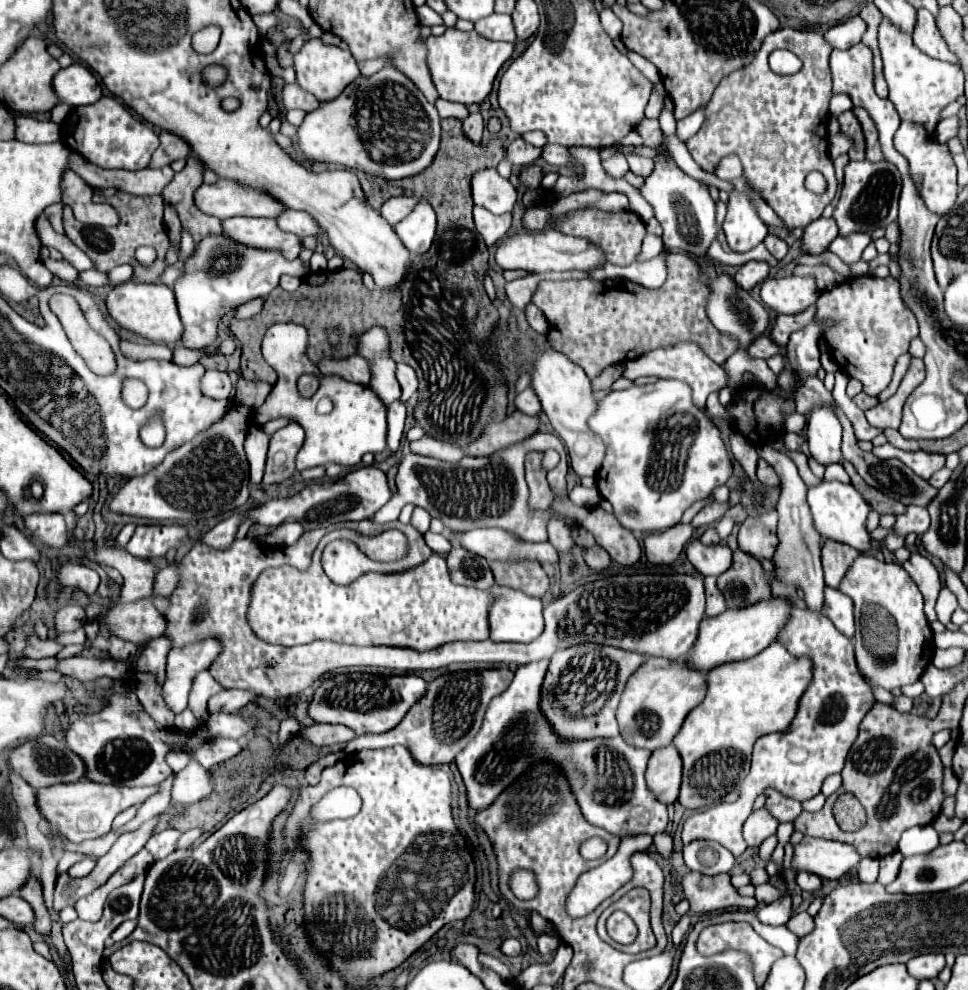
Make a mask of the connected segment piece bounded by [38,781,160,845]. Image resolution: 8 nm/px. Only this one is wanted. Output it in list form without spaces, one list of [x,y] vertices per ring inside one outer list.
[[[78,781],[74,785],[52,785],[50,789],[38,791],[40,813],[48,819],[54,829],[64,833],[72,843],[80,845],[88,839],[98,839],[110,831],[110,825],[118,813],[132,805],[142,805],[148,797],[160,791],[160,785],[148,787],[124,787],[124,785],[102,785],[94,781]]]

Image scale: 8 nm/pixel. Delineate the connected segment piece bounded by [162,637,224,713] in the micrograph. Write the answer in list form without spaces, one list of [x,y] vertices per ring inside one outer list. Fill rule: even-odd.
[[[214,637],[200,639],[196,643],[174,647],[168,653],[166,663],[166,681],[164,681],[164,701],[180,713],[188,705],[188,695],[196,673],[210,669],[210,665],[224,651],[222,643]]]

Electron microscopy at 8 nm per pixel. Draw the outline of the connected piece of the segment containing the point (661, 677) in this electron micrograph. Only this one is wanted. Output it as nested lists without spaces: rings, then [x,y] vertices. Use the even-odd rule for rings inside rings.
[[[648,657],[646,663],[630,675],[618,705],[618,725],[624,741],[650,751],[670,745],[686,715],[704,701],[706,691],[706,673],[692,669],[686,657],[680,661]]]

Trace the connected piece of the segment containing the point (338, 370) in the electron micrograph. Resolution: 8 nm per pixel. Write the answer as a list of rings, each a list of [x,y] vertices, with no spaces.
[[[354,355],[346,361],[324,359],[320,363],[320,371],[322,375],[340,375],[342,379],[358,385],[368,385],[370,381],[370,363],[360,355]]]

